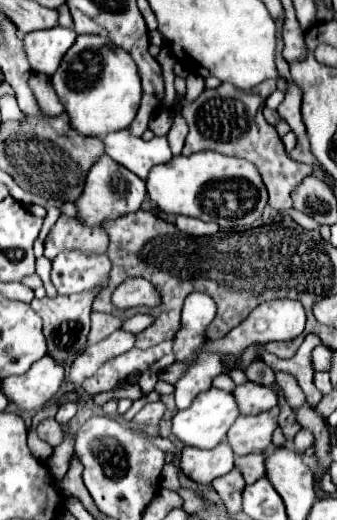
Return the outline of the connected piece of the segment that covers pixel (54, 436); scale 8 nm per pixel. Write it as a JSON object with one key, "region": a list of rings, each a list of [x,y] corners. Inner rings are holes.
{"region":[[[47,418],[43,420],[39,426],[37,426],[37,432],[39,432],[39,438],[43,438],[47,444],[51,446],[57,446],[63,442],[63,430],[61,430],[61,424],[57,424],[55,418]]]}

